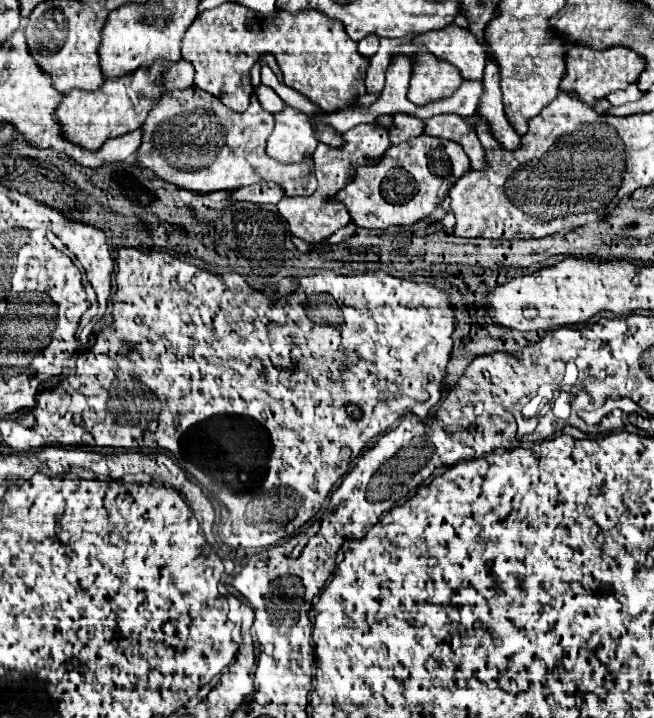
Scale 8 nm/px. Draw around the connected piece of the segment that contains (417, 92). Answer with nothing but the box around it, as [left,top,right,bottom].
[408,50,462,106]

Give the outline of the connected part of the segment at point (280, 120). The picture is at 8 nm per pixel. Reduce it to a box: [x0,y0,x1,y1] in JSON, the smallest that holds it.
[268,106,318,164]

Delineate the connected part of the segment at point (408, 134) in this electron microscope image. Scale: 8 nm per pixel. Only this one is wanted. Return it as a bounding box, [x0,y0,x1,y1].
[390,114,422,144]

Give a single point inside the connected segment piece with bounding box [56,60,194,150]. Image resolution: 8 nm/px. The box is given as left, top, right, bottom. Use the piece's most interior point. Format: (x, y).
(121, 104)

